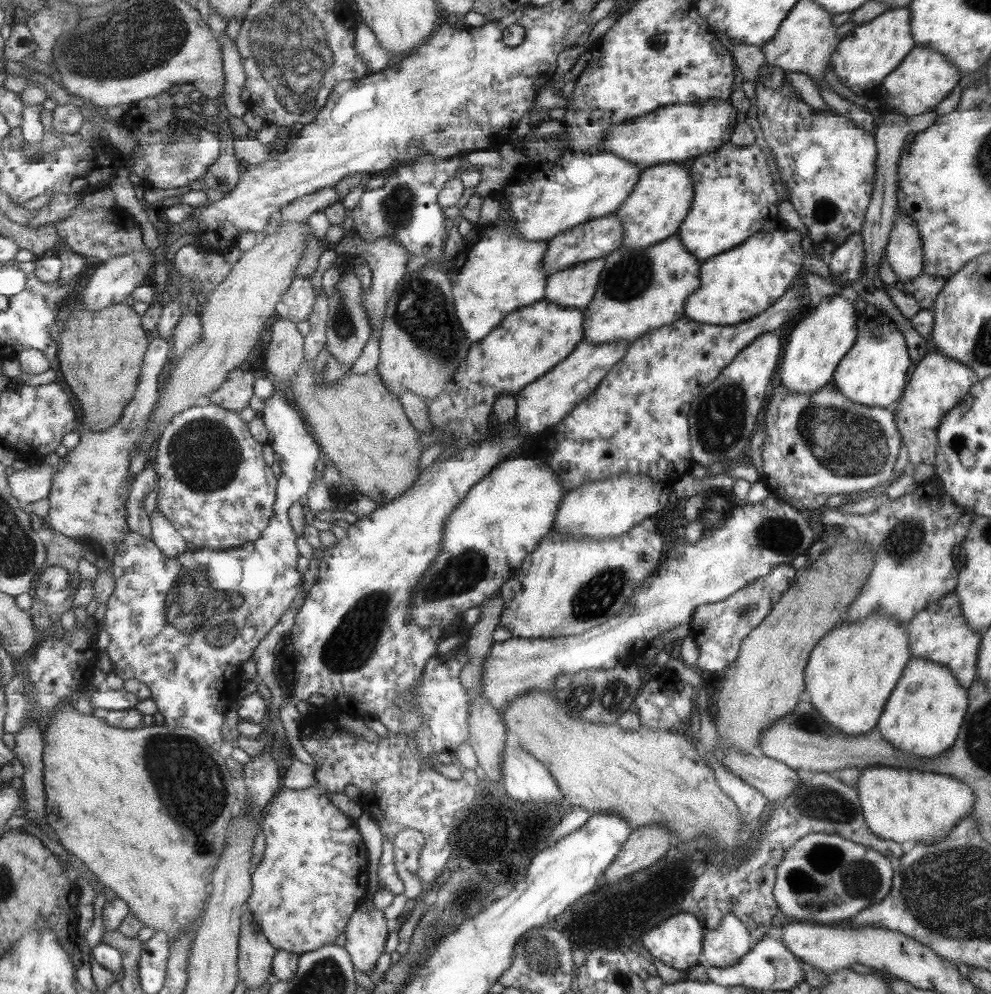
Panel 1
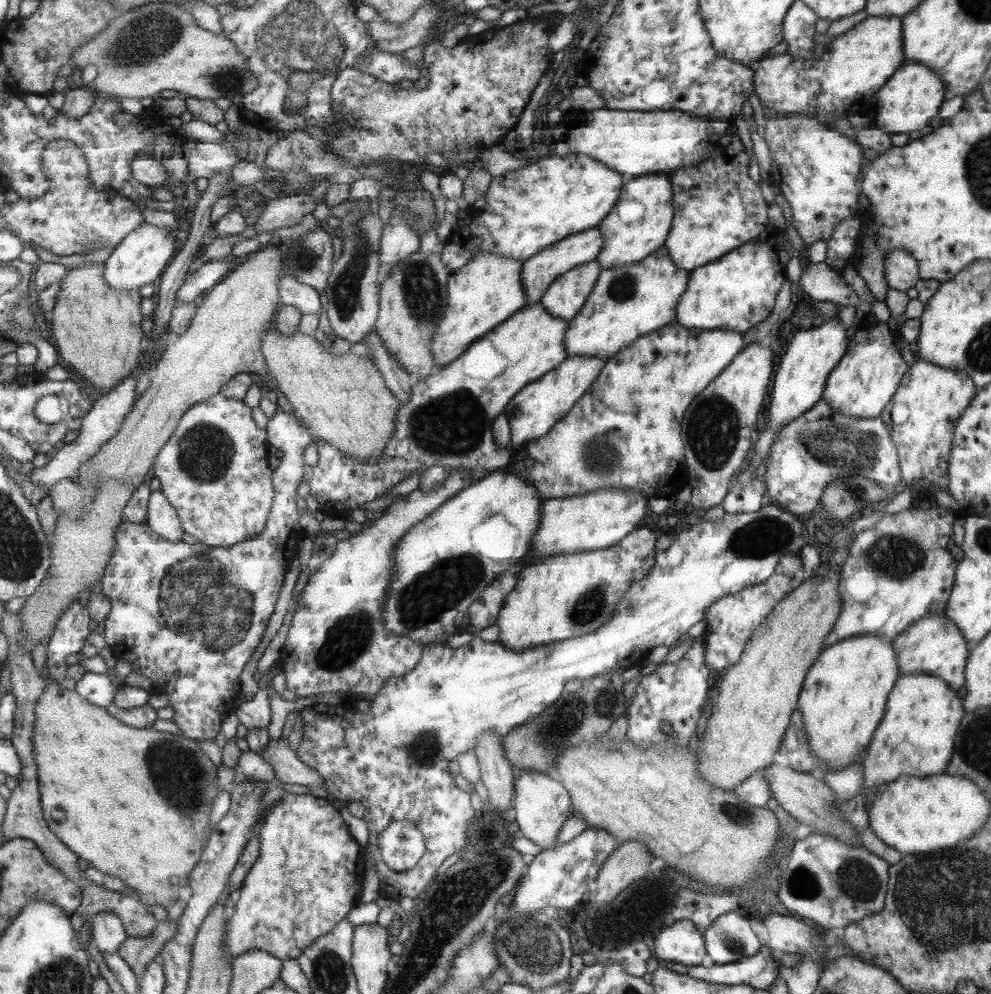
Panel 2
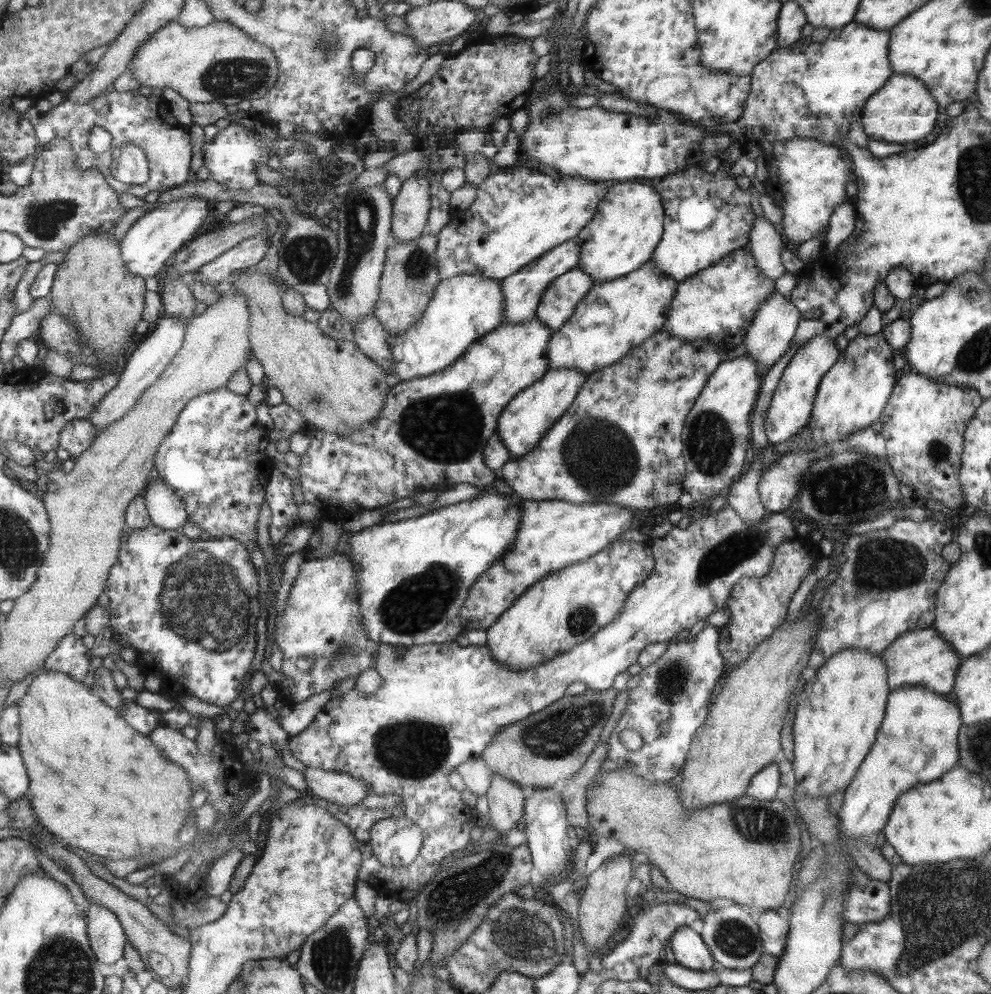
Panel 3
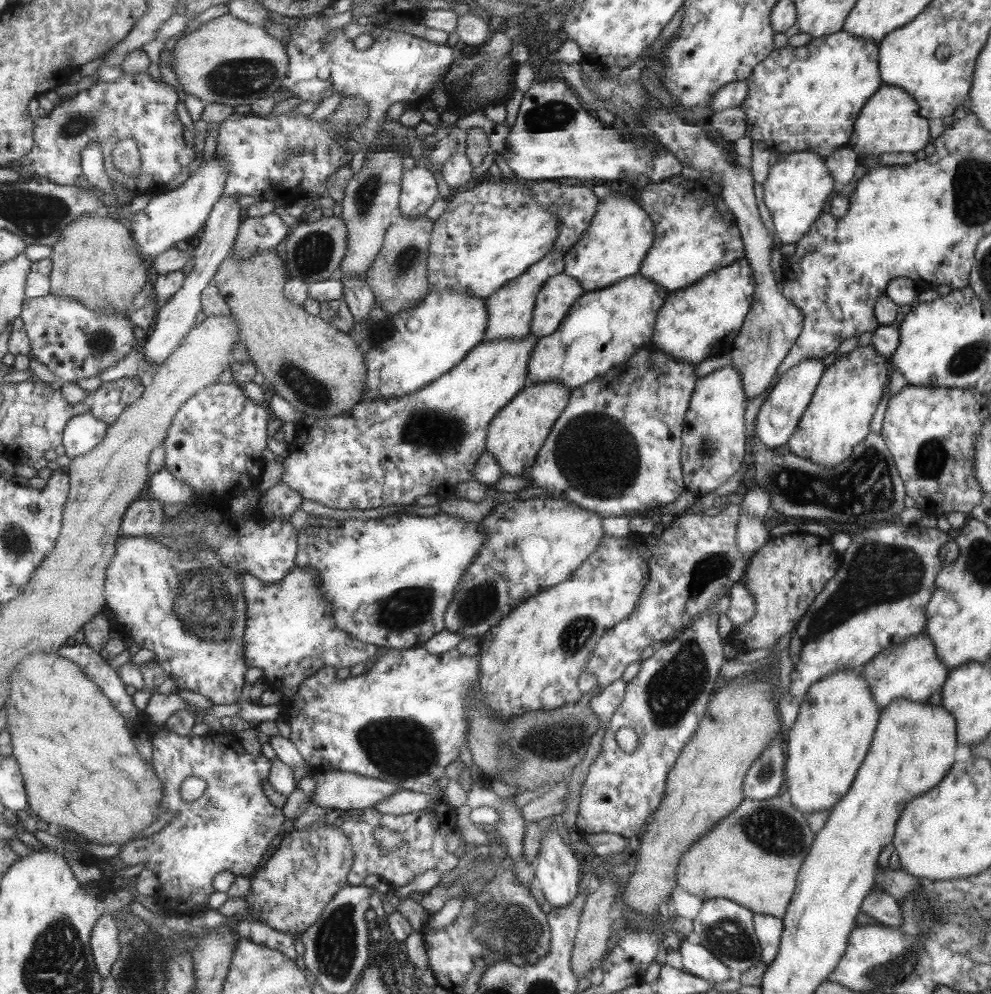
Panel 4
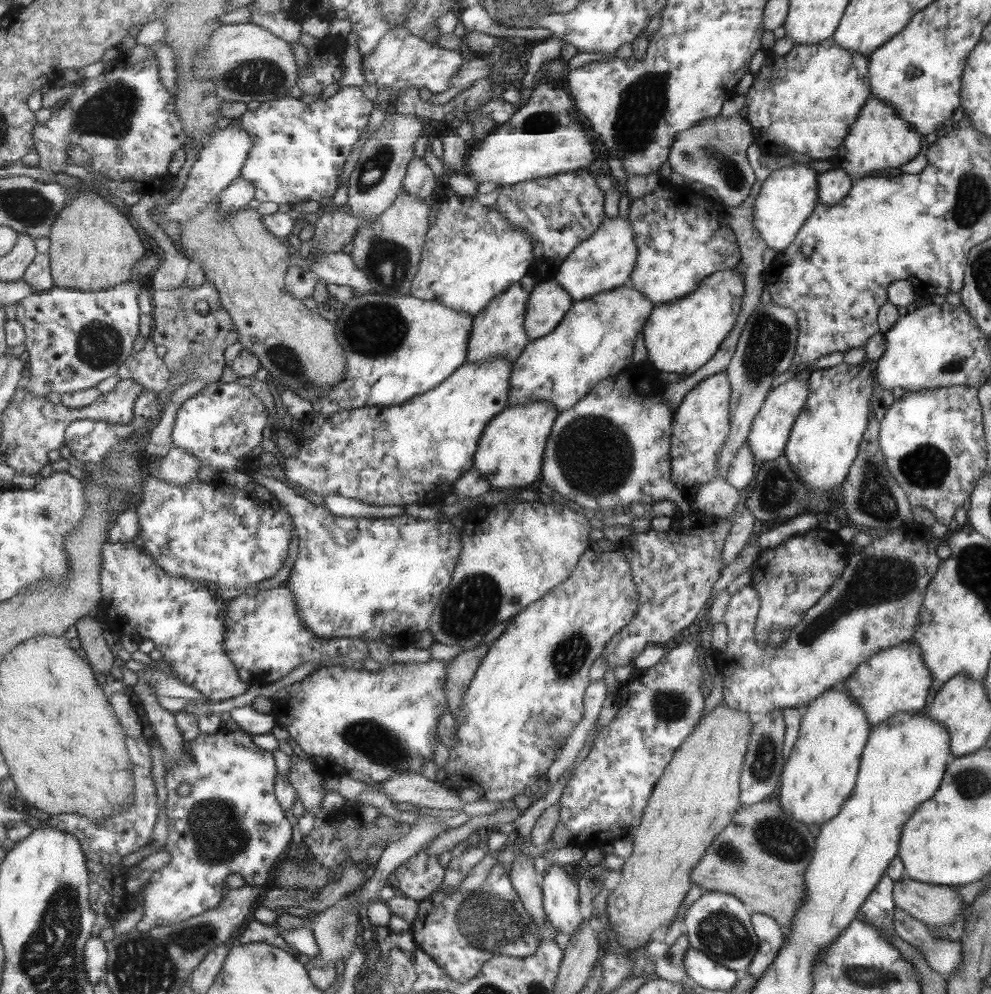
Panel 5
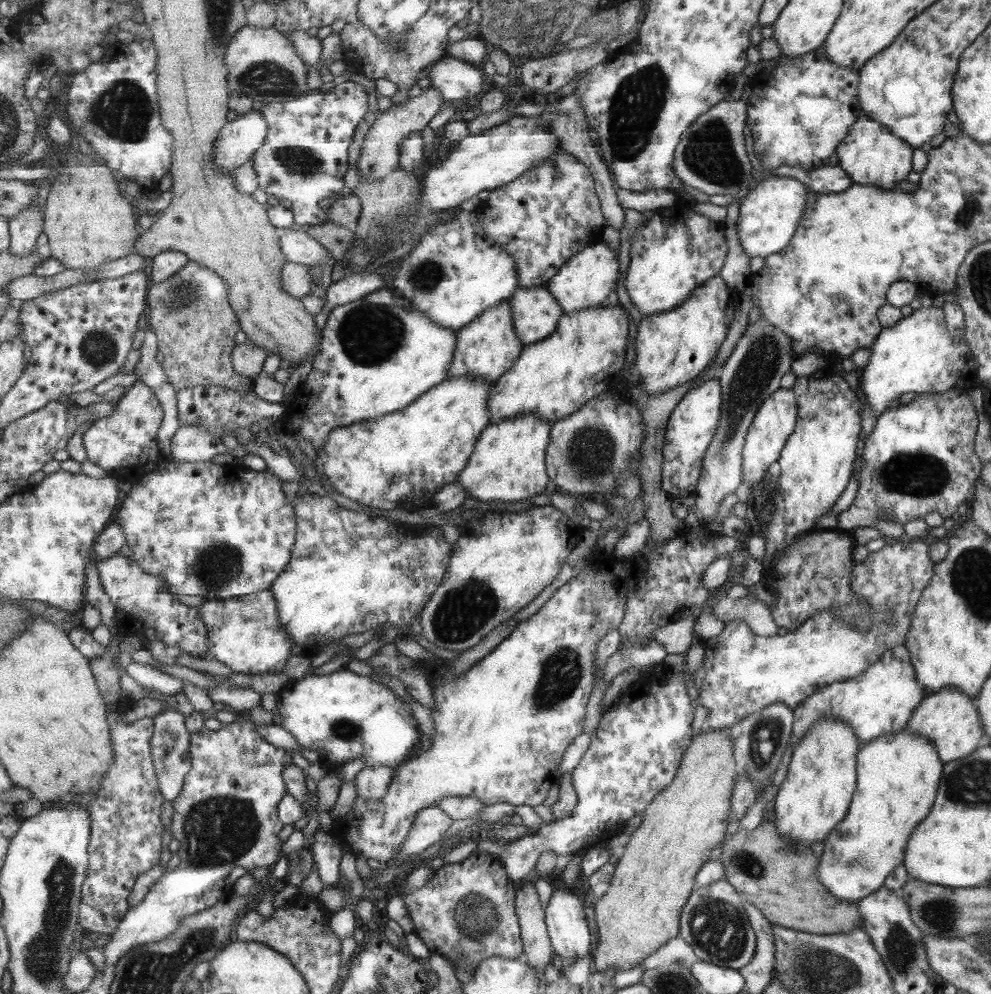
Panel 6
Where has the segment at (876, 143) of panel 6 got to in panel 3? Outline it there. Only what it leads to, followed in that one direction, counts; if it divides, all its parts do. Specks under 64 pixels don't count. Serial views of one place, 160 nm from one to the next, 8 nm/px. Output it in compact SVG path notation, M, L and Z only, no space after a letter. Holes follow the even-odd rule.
M891 74L885 86L875 91L866 100L859 122L864 127L868 140L890 143L917 142L933 130L937 116L937 103L930 90L917 77L906 74Z

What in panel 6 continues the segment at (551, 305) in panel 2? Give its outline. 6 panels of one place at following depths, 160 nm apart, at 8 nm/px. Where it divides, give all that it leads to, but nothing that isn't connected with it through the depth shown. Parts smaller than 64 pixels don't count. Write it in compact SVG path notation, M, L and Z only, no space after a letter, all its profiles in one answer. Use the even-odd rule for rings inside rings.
M518 287L510 296L512 324L523 346L551 335L563 315L558 300L542 287Z

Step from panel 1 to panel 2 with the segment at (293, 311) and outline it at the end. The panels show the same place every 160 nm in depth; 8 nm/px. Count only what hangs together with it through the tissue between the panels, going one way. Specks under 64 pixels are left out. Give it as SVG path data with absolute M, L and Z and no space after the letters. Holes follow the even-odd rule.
M285 274L280 284L282 304L296 306L304 315L322 314L325 310L325 298L310 284L303 284L296 275Z

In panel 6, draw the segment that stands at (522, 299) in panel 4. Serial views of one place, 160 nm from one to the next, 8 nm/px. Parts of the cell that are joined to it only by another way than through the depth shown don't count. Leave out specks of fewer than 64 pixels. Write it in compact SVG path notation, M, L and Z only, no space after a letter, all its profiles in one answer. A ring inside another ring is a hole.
M509 300L483 311L458 332L458 350L454 364L450 368L450 376L469 377L493 383L514 366L514 362L522 354L523 344L516 335L512 324L512 308Z

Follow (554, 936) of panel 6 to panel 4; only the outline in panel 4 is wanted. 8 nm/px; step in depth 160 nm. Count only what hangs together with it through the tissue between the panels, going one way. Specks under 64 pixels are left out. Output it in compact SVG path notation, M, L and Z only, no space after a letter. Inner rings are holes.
M547 829L547 832L532 873L551 908L558 909L566 907L576 897L579 861L555 829Z

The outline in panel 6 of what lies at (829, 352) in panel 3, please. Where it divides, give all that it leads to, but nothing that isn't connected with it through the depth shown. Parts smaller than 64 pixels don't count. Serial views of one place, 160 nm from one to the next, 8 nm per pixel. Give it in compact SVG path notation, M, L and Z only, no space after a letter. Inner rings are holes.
M779 388L758 408L754 416L753 423L747 431L744 447L742 448L742 480L751 484L759 483L765 470L771 462L777 461L781 456L781 448L786 444L786 440L794 431L797 422L798 403L794 392L790 389Z

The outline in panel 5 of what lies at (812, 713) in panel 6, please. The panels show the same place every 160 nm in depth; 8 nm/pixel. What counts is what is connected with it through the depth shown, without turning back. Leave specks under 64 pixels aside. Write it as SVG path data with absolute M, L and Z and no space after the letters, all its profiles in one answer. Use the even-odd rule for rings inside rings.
M907 639L898 646L889 647L871 655L869 659L859 664L858 668L843 683L838 683L835 687L841 687L863 708L868 718L867 722L871 724L872 729L876 724L881 724L882 720L889 719L891 715L900 712L922 712L925 698L929 694L929 686L931 686L931 675L927 664L924 663L923 656L920 655L920 648L912 639Z

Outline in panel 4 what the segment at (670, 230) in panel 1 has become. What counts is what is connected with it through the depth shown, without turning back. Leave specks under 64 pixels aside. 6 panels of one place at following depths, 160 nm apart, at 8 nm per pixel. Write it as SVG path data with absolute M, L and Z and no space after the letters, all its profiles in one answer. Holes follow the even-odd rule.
M622 187L617 196L607 196L598 200L597 210L589 226L571 246L563 260L563 274L572 276L584 292L607 288L618 280L637 274L654 239L654 223L648 212L637 199L626 196Z

